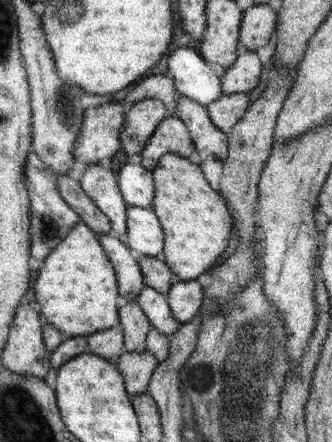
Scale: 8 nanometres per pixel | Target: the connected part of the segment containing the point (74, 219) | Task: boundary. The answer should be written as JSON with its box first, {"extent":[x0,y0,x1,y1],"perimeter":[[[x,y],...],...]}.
{"extent":[24,151,81,259],"perimeter":[[[30,151],[24,165],[26,176],[26,190],[30,198],[30,253],[32,257],[44,259],[66,237],[66,234],[78,223],[81,218],[76,211],[62,199],[58,193],[56,173],[48,169],[48,166]]]}

